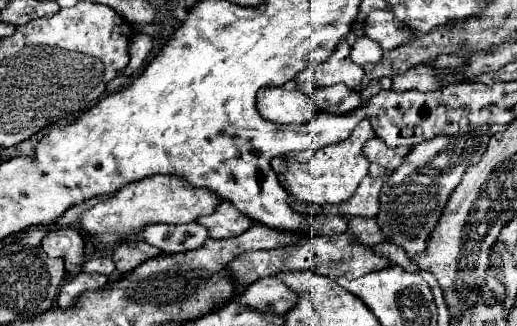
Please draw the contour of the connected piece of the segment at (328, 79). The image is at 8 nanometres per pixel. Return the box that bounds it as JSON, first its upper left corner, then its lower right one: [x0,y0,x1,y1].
[295,41,364,95]

